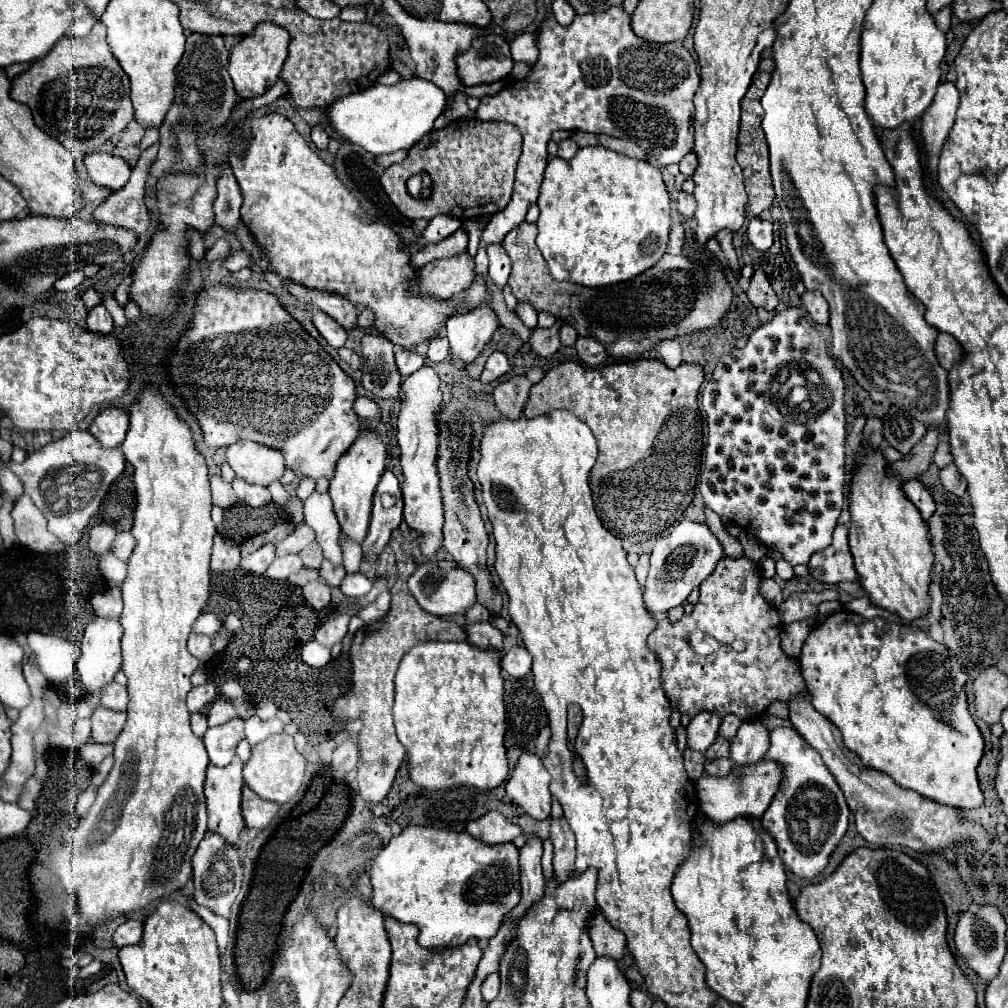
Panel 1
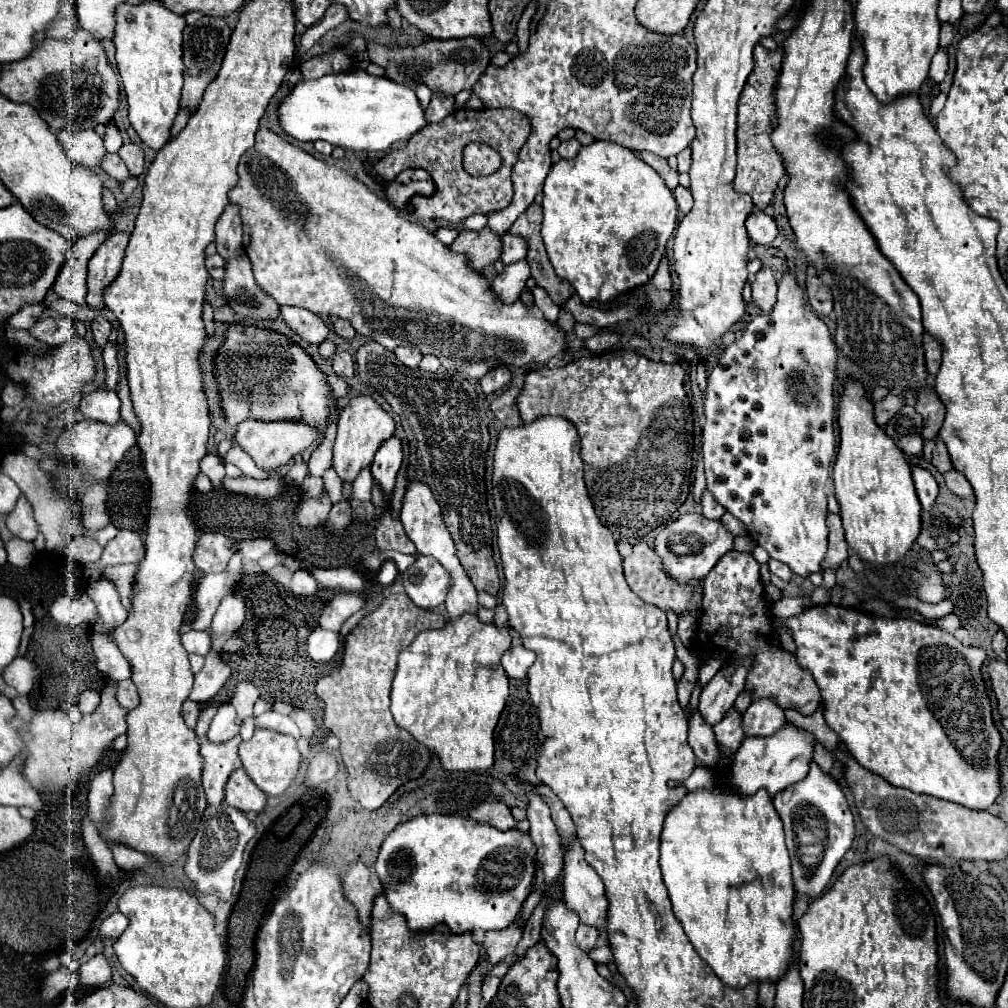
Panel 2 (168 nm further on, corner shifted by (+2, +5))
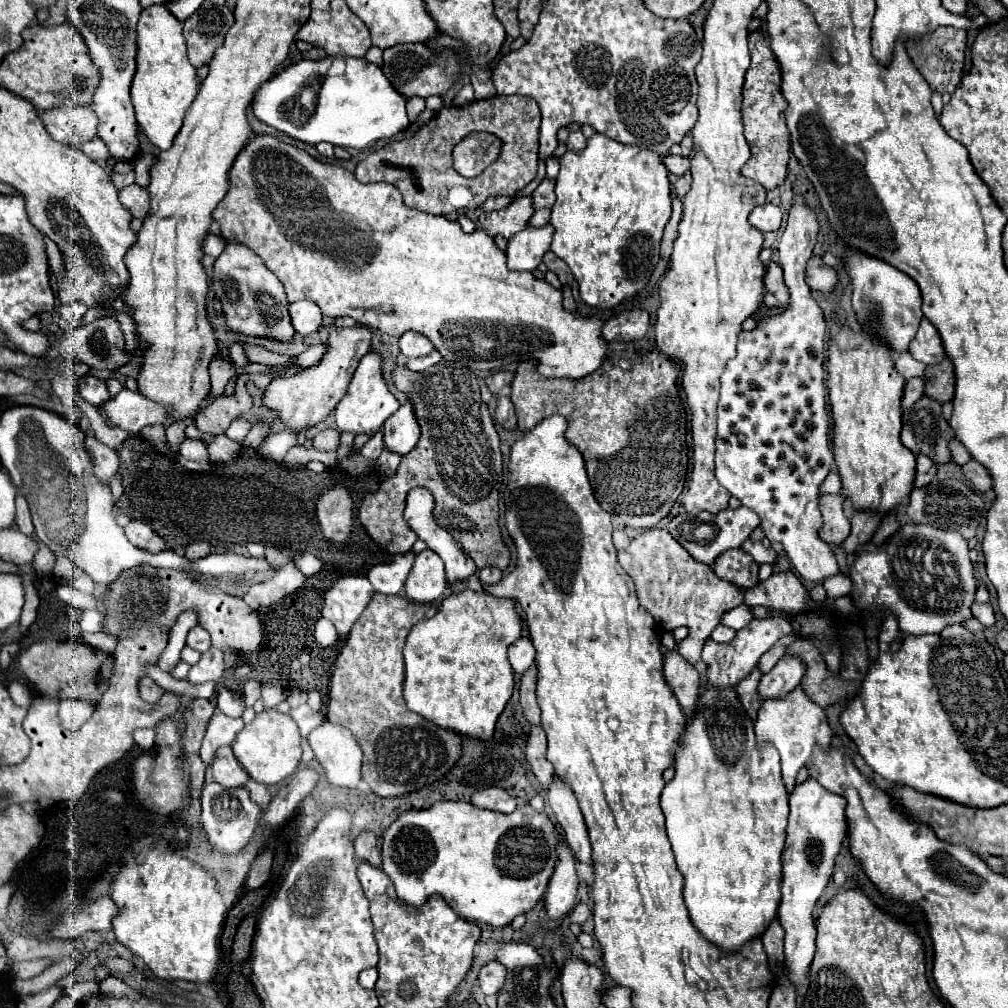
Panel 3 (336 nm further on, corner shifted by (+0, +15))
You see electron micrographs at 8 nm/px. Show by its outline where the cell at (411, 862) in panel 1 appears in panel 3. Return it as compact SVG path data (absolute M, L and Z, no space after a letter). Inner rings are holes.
M437 802L433 804L431 808L425 808L425 810L409 810L405 814L401 814L389 828L387 832L383 834L383 846L381 846L381 856L383 856L383 872L391 878L391 882L395 884L395 890L397 890L397 896L399 900L403 900L407 906L423 906L431 896L443 896L443 900L455 910L457 916L469 920L469 922L485 922L485 924L491 924L495 928L499 926L507 926L511 924L511 920L517 916L517 914L525 914L527 910L531 910L539 900L543 900L545 896L545 890L547 890L547 882L553 874L553 866L555 866L555 842L557 842L557 828L553 826L551 818L547 814L541 814L541 812L535 812L529 804L519 804L515 812L511 814L501 814L501 812L491 812L491 810L481 810L481 808L475 808L473 804L469 802Z

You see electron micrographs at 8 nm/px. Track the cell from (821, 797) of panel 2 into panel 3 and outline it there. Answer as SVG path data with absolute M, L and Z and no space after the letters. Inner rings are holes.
M807 778L803 784L797 784L789 794L789 826L787 842L783 850L783 884L781 884L781 906L777 920L785 930L785 970L793 986L801 986L807 978L809 964L815 956L815 926L813 910L815 902L827 886L835 858L841 852L843 840L847 838L847 800L835 792L823 788L817 780Z

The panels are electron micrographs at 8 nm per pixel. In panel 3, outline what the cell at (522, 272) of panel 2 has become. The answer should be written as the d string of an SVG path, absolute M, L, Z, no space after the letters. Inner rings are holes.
M547 224L543 228L525 228L509 238L507 244L507 266L509 270L529 270L533 272L543 254L549 250L553 228Z

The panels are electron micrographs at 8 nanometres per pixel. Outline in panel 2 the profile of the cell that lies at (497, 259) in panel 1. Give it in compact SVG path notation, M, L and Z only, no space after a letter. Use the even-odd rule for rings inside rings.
M509 232L503 234L503 254L501 254L501 260L505 264L511 264L511 262L517 262L517 260L523 260L527 256L527 238L523 236L513 236Z

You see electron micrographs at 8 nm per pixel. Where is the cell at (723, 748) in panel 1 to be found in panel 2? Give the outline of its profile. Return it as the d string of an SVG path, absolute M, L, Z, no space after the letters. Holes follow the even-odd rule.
M731 708L731 710L723 716L723 720L713 726L715 738L717 738L719 744L723 744L723 746L727 746L727 748L733 746L733 750L737 750L737 748L741 746L741 742L743 742L743 738L745 738L745 732L743 732L743 726L741 726L741 718L743 718L741 712L735 710L735 708Z

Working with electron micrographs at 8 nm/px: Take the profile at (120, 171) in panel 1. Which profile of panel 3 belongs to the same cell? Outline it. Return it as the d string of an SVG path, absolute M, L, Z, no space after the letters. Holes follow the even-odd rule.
M65 102L49 112L41 114L41 120L53 140L81 148L83 144L97 138L97 116L91 108Z

